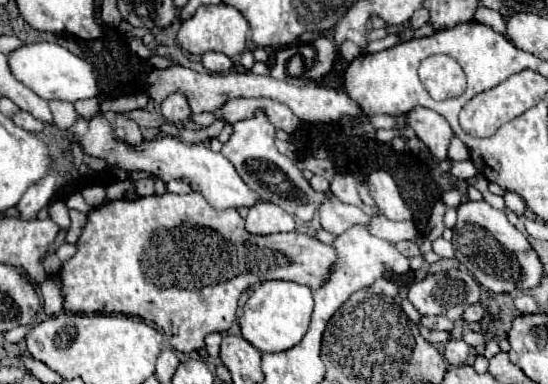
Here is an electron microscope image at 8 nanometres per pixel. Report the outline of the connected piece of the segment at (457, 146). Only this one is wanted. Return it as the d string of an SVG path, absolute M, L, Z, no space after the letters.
M453 137L451 147L449 147L449 157L451 157L453 161L467 161L467 159L469 159L469 151L467 151L465 143L463 143L459 137Z

